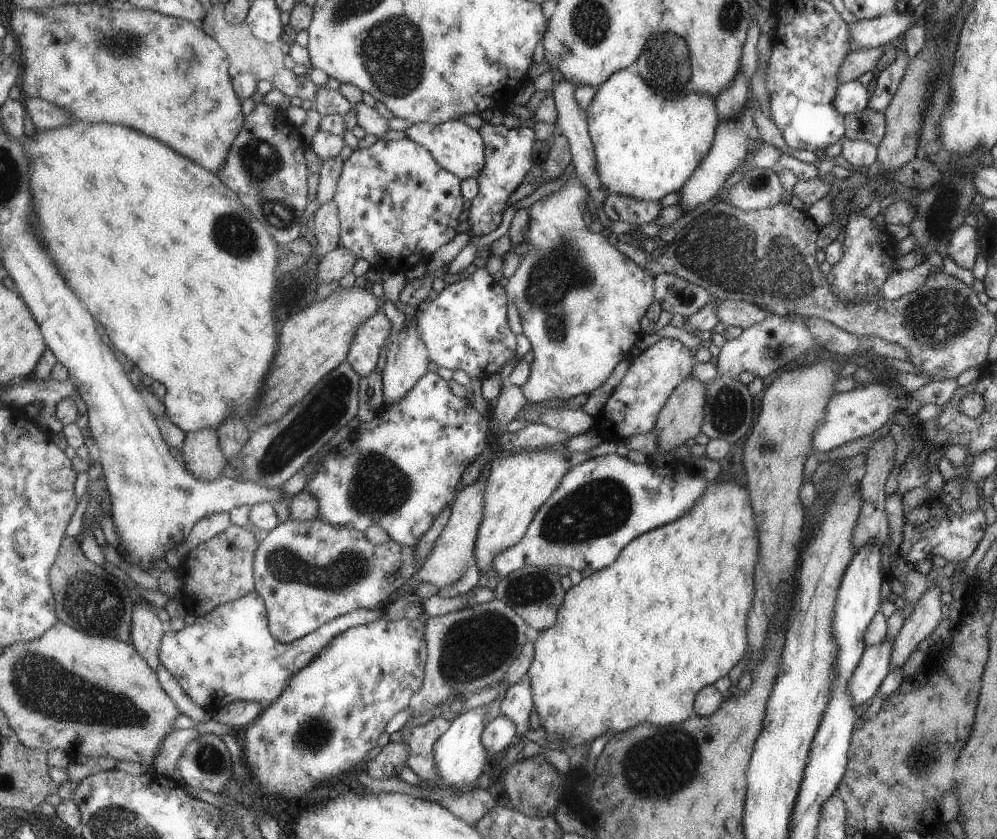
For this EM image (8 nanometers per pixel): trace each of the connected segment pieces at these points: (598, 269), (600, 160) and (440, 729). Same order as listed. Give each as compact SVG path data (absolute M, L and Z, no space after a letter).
M567 178L568 182L558 190L545 197L540 198L532 207L528 209L530 222L528 224L528 232L524 236L525 240L530 242L530 250L526 254L522 254L522 260L517 270L505 280L507 286L508 298L516 304L519 310L519 318L523 326L523 334L528 337L531 342L531 349L534 353L533 362L530 364L530 375L526 382L521 386L527 402L540 404L545 401L564 400L567 401L578 394L590 394L592 390L596 390L598 386L606 382L606 378L612 374L612 370L618 366L618 362L630 359L630 348L634 346L634 342L638 340L638 332L640 332L640 318L646 314L650 305L654 302L654 276L646 269L636 264L632 260L628 260L624 254L620 254L608 240L606 236L602 236L605 231L604 226L599 222L593 210L588 208L589 192L584 184L580 183L577 178Z
M622 69L616 71L600 85L587 108L590 138L594 144L596 172L608 194L618 194L644 202L661 201L666 194L678 192L687 184L688 178L703 162L715 142L719 126L716 100L700 92L692 92L677 98L664 98L657 88L652 88L638 72Z
M436 717L426 724L417 722L406 724L390 735L392 742L404 742L408 746L408 764L422 782L438 780L438 770L434 762L435 742L451 728L451 721Z

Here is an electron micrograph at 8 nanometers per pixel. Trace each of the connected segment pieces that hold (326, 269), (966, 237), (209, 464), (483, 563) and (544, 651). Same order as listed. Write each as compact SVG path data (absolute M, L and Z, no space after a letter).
M338 245L321 258L320 264L318 264L318 272L316 272L318 284L338 282L348 272L352 271L356 261L356 256L350 250Z
M969 225L956 228L953 236L950 236L946 253L960 268L973 268L979 252L978 236L981 236L978 231Z
M202 428L186 433L181 453L185 467L198 480L214 482L223 476L227 460L222 454L217 430Z
M538 448L538 450L517 450L506 457L491 459L491 472L484 490L484 516L476 534L474 564L479 575L492 569L492 562L504 550L516 546L520 538L551 494L560 486L560 480L570 470L566 451L563 448Z
M736 480L716 481L716 484L710 484L708 489L704 490L704 494L692 504L692 508L684 516L636 537L630 544L624 545L622 552L610 566L594 571L578 585L565 591L565 599L560 607L557 623L552 628L541 631L534 642L534 656L527 672L531 680L534 708L542 717L541 726L548 734L548 740L555 740L570 753L573 748L590 744L608 732L613 735L618 734L644 722L660 727L677 725L693 717L695 697L698 696L700 688L714 684L718 678L728 674L746 654L746 646L748 646L746 614L754 598L754 564L760 546L756 534L758 534L758 524L756 524L754 508L750 508L748 492Z

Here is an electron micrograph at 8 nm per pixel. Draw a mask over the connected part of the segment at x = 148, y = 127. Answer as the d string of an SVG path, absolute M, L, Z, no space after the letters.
M97 3L68 4L68 6L38 9L18 7L12 13L10 22L18 40L17 51L22 59L22 64L24 64L24 77L21 87L29 97L44 98L44 100L72 112L74 114L74 124L78 124L78 122L92 122L92 124L110 122L110 124L126 124L130 128L136 128L136 130L140 130L140 132L144 132L152 138L160 138L160 142L168 142L168 146L172 146L174 150L180 150L180 154L184 154L186 158L192 158L192 162L200 162L200 166L204 166L206 170L212 170L212 172L218 170L220 164L225 162L228 150L230 150L232 142L235 142L235 137L242 129L245 121L246 116L242 112L243 101L239 99L239 95L232 88L228 54L222 50L222 46L218 44L213 36L208 36L206 32L196 28L192 22L178 20L176 17L146 9L124 6L122 9L116 10L110 8L110 4L102 6Z

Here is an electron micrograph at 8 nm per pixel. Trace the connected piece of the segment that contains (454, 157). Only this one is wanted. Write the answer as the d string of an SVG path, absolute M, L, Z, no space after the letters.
M451 120L440 124L413 123L406 129L405 134L412 142L424 146L444 170L455 174L458 178L477 179L484 168L487 150L483 135L463 121Z

